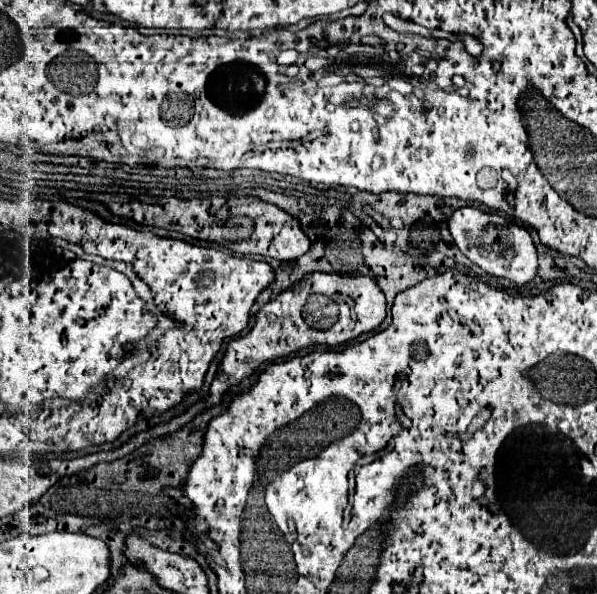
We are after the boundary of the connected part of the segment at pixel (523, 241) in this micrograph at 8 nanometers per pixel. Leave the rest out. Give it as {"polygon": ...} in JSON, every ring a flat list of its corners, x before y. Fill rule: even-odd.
{"polygon":[[465,205,453,211,447,227,461,253,469,257,475,265,479,265,483,271,497,277,507,277,517,285,523,285,537,275,537,249,533,245,529,231,519,225,507,227,505,217,499,217,495,213,485,213,477,207]]}

